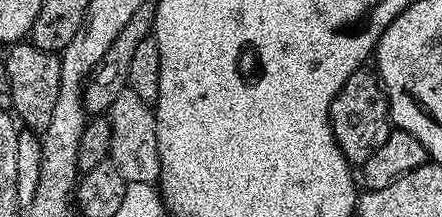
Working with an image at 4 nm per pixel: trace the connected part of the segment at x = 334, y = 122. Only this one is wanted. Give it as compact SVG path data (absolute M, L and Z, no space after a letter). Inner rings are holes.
M362 66L343 82L343 90L335 94L331 102L329 111L329 121L333 127L333 133L337 139L337 145L341 148L341 153L345 155L350 165L360 166L387 142L391 131L391 121L389 119L389 99L385 97L385 89L381 87L380 80L377 79L376 71Z

